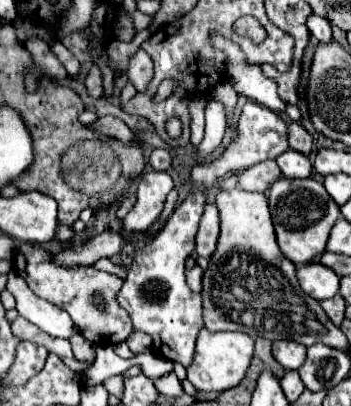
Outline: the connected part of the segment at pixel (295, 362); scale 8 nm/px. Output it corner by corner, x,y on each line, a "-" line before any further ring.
277,340
273,342
273,358
285,370
299,370
305,362
305,346
299,346
291,340

